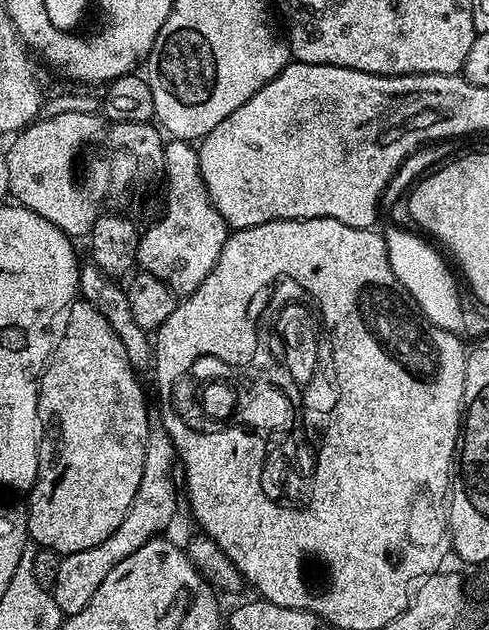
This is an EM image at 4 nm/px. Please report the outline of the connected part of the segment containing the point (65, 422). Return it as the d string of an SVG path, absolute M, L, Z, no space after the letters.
M74 301L69 304L65 319L65 332L56 340L55 350L49 365L41 375L37 389L37 408L41 422L41 444L39 445L39 469L37 480L29 494L29 538L38 548L53 551L56 555L79 553L79 549L91 549L91 545L99 545L99 541L107 541L119 525L123 525L123 517L127 517L127 509L131 509L131 501L135 501L135 492L139 490L139 481L143 478L143 456L147 450L147 441L151 424L149 424L149 407L145 404L145 391L141 388L138 372L134 371L131 361L127 361L127 349L123 349L123 341L115 337L115 329L107 325L107 317L99 313L90 303Z

